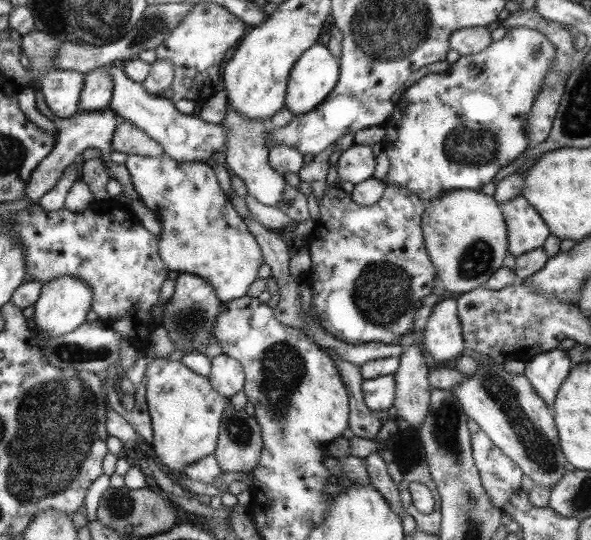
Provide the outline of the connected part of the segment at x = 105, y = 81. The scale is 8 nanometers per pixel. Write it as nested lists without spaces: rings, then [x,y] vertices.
[[[105,67],[85,75],[85,88],[81,93],[80,109],[84,112],[108,108],[113,94],[114,80]]]

